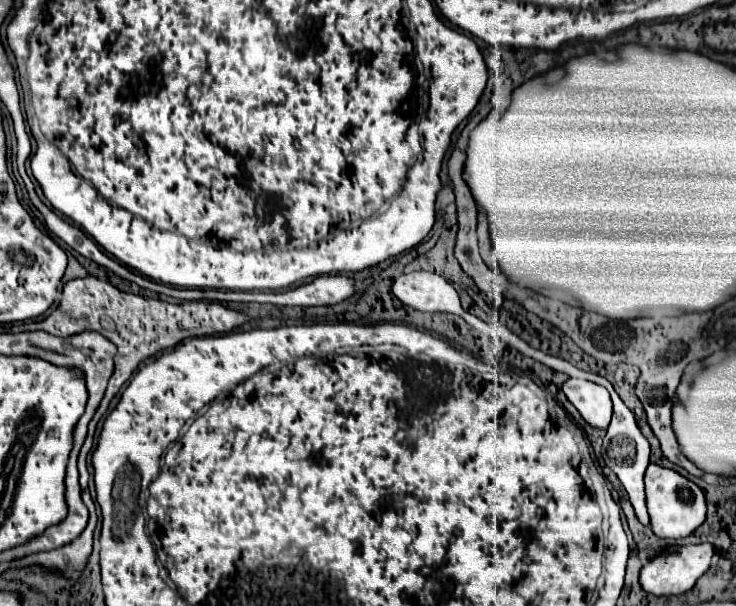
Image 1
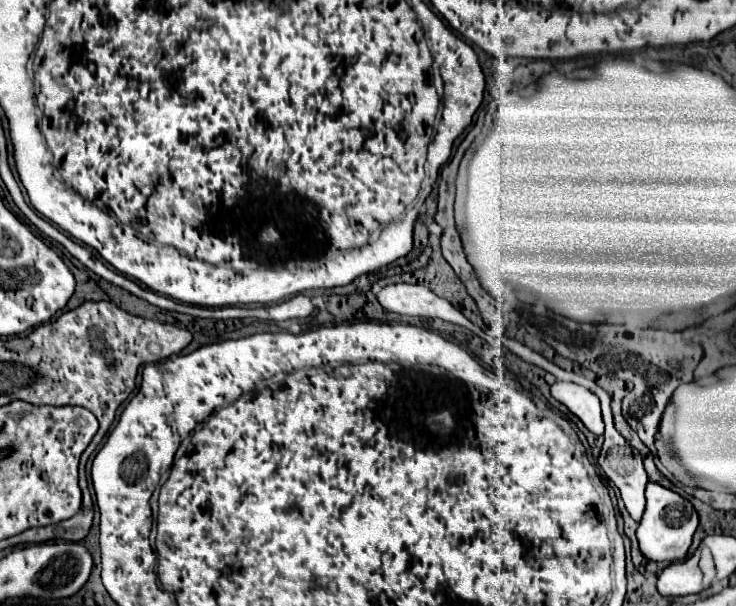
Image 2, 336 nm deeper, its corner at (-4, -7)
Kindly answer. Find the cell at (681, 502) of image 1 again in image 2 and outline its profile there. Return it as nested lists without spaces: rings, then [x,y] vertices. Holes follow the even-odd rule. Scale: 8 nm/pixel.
[[[650,481],[646,485],[646,511],[638,525],[636,537],[640,543],[640,551],[648,559],[652,559],[656,563],[664,563],[664,561],[672,563],[672,561],[684,559],[688,553],[688,547],[692,543],[692,535],[694,535],[696,527],[698,527],[698,513],[686,497],[682,497],[676,491],[666,489],[654,481]]]

